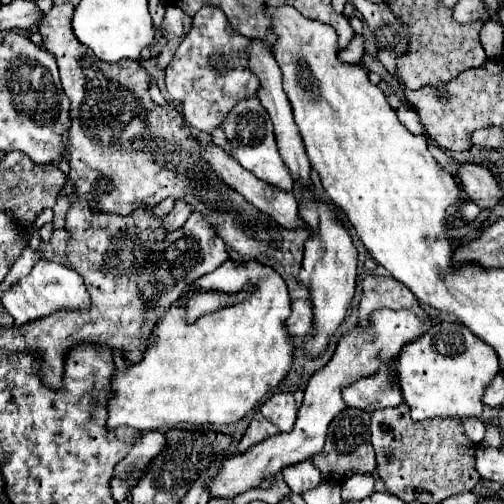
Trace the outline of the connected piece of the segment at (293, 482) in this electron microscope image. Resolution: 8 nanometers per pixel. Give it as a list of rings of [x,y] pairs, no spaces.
[[[310,460],[300,462],[296,466],[288,466],[288,470],[282,470],[282,474],[294,494],[304,494],[306,490],[312,490],[322,482],[320,470],[316,470],[316,466],[310,464]]]

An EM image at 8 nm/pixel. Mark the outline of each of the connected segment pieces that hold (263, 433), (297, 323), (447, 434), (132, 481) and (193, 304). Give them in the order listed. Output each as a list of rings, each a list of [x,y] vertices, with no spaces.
[[[256,412],[250,426],[248,426],[248,430],[246,430],[246,434],[242,436],[242,440],[238,444],[238,452],[246,452],[250,446],[254,446],[254,444],[278,434],[278,432],[280,430],[272,422],[268,422],[260,412]]]
[[[294,300],[292,316],[286,320],[286,328],[292,336],[308,336],[312,332],[312,302],[310,300]]]
[[[408,404],[372,412],[372,446],[376,450],[378,476],[388,492],[404,502],[442,502],[454,494],[470,492],[480,474],[474,468],[476,444],[464,434],[464,418],[432,418],[414,422]]]
[[[146,432],[132,446],[128,456],[114,470],[114,478],[110,486],[112,486],[112,496],[116,502],[128,496],[128,492],[140,480],[140,474],[144,474],[146,466],[150,466],[156,454],[160,454],[160,450],[164,448],[164,442],[166,442],[166,436],[162,432]]]
[[[244,290],[244,292],[240,292],[238,296],[224,296],[224,294],[220,294],[220,292],[192,292],[190,298],[188,298],[188,304],[186,304],[188,322],[194,322],[194,320],[198,320],[200,316],[204,316],[204,314],[208,314],[208,312],[214,312],[214,310],[226,306],[226,304],[244,300],[246,294],[250,294],[250,290]]]

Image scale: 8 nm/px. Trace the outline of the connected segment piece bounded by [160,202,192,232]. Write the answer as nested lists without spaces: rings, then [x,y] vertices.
[[[178,202],[178,204],[174,206],[174,210],[172,210],[168,216],[164,216],[164,218],[162,218],[160,226],[162,226],[162,228],[166,228],[168,232],[172,232],[172,230],[180,228],[180,226],[188,220],[190,212],[192,212],[192,210],[190,210],[190,206],[188,206],[186,202]]]

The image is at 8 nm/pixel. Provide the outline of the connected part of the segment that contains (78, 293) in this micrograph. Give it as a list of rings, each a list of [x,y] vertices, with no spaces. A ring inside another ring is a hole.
[[[36,262],[32,272],[18,280],[8,292],[2,296],[2,306],[6,308],[8,314],[12,314],[16,326],[24,326],[26,322],[40,320],[44,316],[54,314],[56,310],[88,310],[90,308],[90,298],[86,292],[86,286],[76,274],[76,270],[62,266],[58,262]]]

